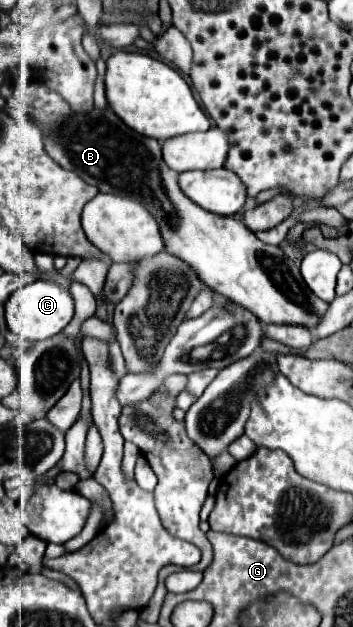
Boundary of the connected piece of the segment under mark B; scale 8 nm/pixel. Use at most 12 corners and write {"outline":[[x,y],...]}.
{"outline":[[110,108],[44,146],[100,192],[144,200],[166,252],[260,322],[328,304],[280,246],[194,204],[160,142]]}

